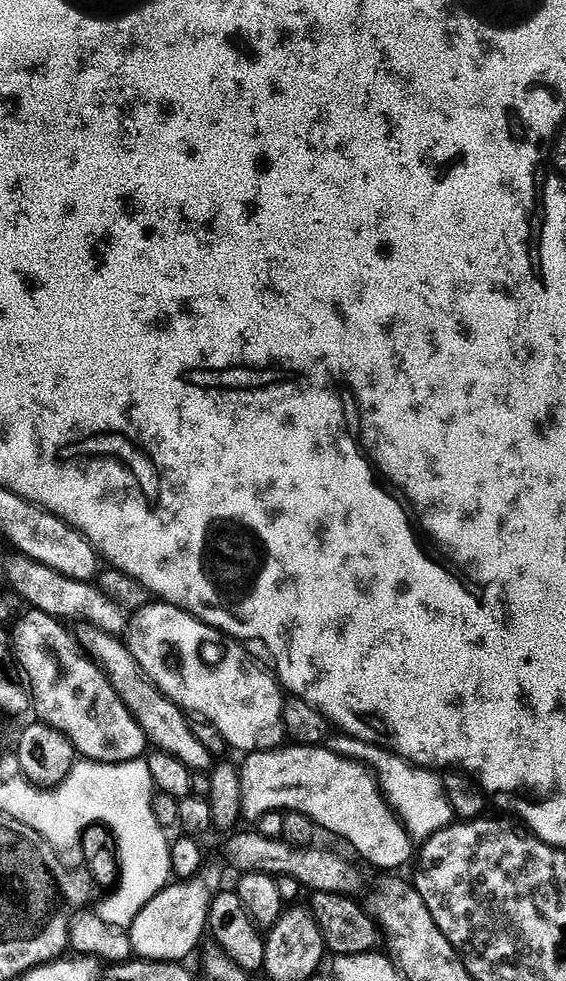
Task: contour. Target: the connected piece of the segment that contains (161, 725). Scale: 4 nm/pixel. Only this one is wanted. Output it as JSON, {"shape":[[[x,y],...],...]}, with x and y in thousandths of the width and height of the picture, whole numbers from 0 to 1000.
{"shape":[[[141,636],[136,641],[131,647],[143,662],[148,662],[154,668],[191,686],[191,694],[201,699],[208,712],[216,712],[216,716],[233,725],[233,731],[251,740],[254,749],[261,751],[263,759],[270,764],[314,773],[336,784],[373,784],[378,779],[376,768],[345,750],[341,735],[334,727],[316,722],[300,712],[293,712],[286,703],[279,703],[279,699],[258,687],[258,683],[244,679],[244,671],[237,671],[224,655],[157,636]]]}

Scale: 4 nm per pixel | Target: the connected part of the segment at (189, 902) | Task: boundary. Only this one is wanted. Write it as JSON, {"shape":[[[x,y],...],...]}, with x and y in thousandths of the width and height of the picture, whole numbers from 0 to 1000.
{"shape":[[[318,897],[325,905],[311,905],[304,900],[288,905],[263,922],[237,936],[230,947],[233,969],[258,979],[330,980],[330,975],[345,968],[353,956],[364,952],[367,929],[375,923],[376,909],[360,901],[330,901]]]}

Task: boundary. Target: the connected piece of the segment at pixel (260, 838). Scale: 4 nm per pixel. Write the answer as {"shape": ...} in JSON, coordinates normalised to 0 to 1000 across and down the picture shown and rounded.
{"shape":[[[424,848],[403,858],[403,877],[424,889],[470,889],[514,893],[546,908],[629,913],[643,903],[643,893],[631,883],[601,870],[564,860],[521,861],[500,854],[481,854],[456,848]]]}

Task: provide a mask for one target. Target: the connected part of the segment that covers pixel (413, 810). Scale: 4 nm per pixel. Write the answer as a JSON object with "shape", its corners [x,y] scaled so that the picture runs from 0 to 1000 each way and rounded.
{"shape":[[[581,749],[576,760],[585,767],[634,775],[655,784],[673,807],[678,808],[678,814],[693,823],[693,827],[714,837],[714,844],[730,857],[753,857],[767,849],[777,848],[800,839],[802,829],[784,808],[783,794],[769,786],[744,783],[724,778],[723,775],[712,775],[686,762],[675,762],[668,758],[655,758],[624,750]]]}

